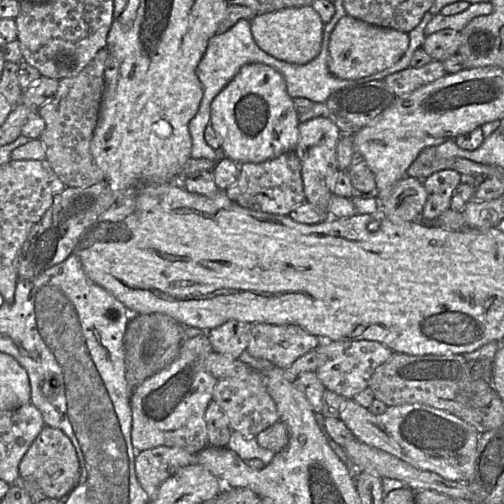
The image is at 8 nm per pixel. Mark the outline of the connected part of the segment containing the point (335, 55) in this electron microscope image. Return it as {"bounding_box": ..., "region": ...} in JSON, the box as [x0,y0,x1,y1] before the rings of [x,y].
{"bounding_box":[327,15,408,80],"region":[[[345,15],[339,19],[331,33],[327,65],[335,77],[357,80],[393,66],[402,58],[408,47],[408,33],[375,26]]]}

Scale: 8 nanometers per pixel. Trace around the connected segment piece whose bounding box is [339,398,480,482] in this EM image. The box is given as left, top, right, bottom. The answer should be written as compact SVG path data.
M345 398L339 418L357 440L415 468L436 473L450 481L470 482L474 477L480 432L449 412L426 404L410 403L387 407L384 413L374 415L354 399Z

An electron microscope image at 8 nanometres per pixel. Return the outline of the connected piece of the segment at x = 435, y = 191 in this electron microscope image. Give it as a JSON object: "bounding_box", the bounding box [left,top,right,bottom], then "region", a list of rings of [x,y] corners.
{"bounding_box":[421,169,461,224],"region":[[[451,169],[441,170],[422,182],[427,192],[427,200],[421,219],[436,224],[437,218],[450,209],[452,195],[461,184],[461,174]]]}

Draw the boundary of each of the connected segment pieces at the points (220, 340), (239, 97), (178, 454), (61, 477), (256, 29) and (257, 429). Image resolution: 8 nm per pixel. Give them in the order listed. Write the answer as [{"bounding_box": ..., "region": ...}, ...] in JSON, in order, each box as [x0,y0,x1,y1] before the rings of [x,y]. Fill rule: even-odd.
[{"bounding_box":[207,320,255,359],"region":[[[229,320],[207,331],[207,337],[213,351],[238,359],[240,354],[247,349],[252,324],[255,323]]]},{"bounding_box":[210,63,299,164],"region":[[[263,63],[243,65],[211,102],[210,124],[220,137],[222,156],[237,164],[262,163],[295,150],[299,139],[299,123],[299,113],[287,92],[284,77],[279,71]]]},{"bounding_box":[135,446,196,500],"region":[[[158,446],[136,453],[135,473],[149,499],[153,500],[165,480],[179,468],[196,463],[196,454],[178,447]]]},{"bounding_box":[19,425,80,499],"region":[[[45,425],[23,456],[19,464],[20,476],[33,479],[42,489],[45,498],[60,499],[78,483],[80,463],[71,439],[60,429]]]},{"bounding_box":[250,5,325,65],"region":[[[311,5],[257,14],[250,22],[256,44],[278,60],[303,65],[313,60],[321,50],[325,24]]]},{"bounding_box":[212,369,279,437],"region":[[[255,369],[219,379],[214,387],[212,400],[218,403],[227,416],[231,429],[244,436],[255,437],[279,420],[276,404],[266,390],[261,374]]]}]

